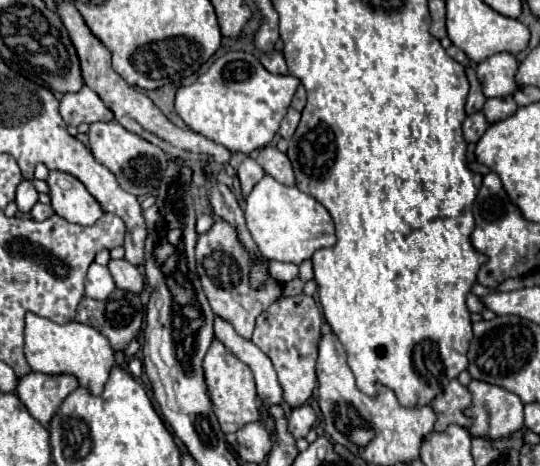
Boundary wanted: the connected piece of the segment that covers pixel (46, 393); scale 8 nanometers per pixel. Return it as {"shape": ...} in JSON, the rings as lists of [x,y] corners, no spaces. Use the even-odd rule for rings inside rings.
{"shape":[[[30,372],[28,376],[18,380],[16,394],[38,422],[50,424],[64,398],[76,388],[78,382],[74,376],[48,376]]]}

